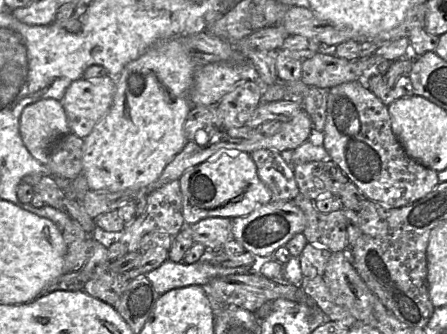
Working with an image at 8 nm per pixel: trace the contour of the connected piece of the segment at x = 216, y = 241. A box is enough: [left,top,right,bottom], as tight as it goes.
[186,217,233,250]

